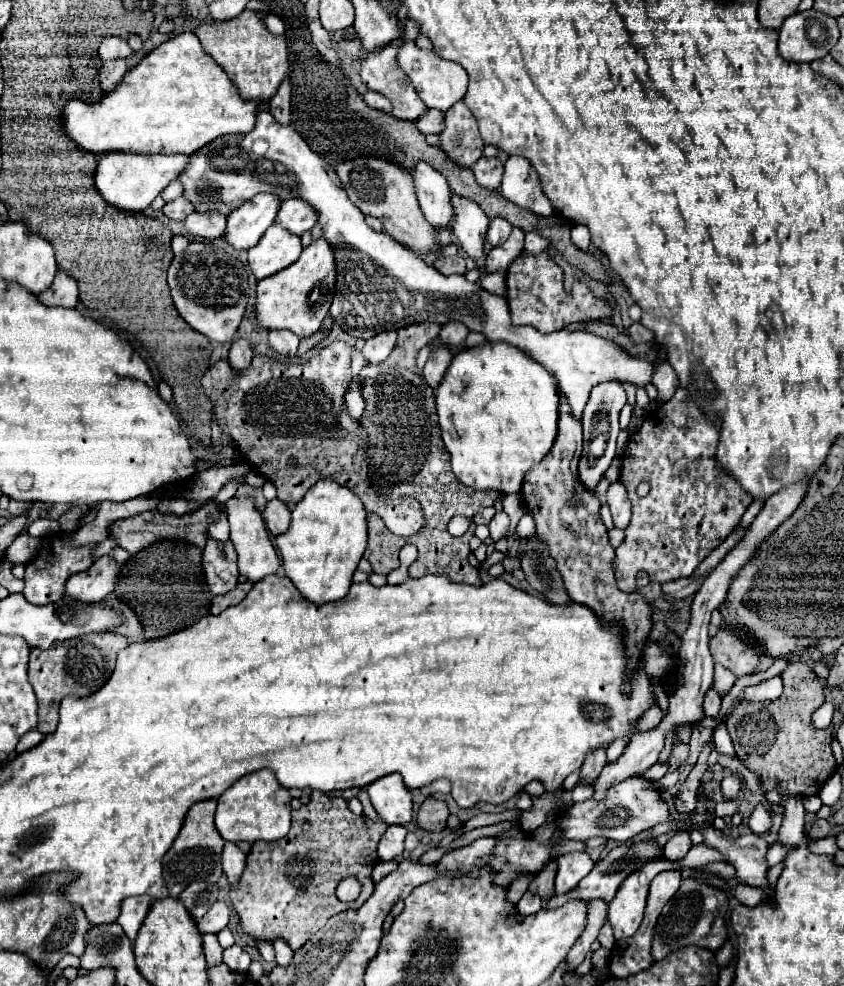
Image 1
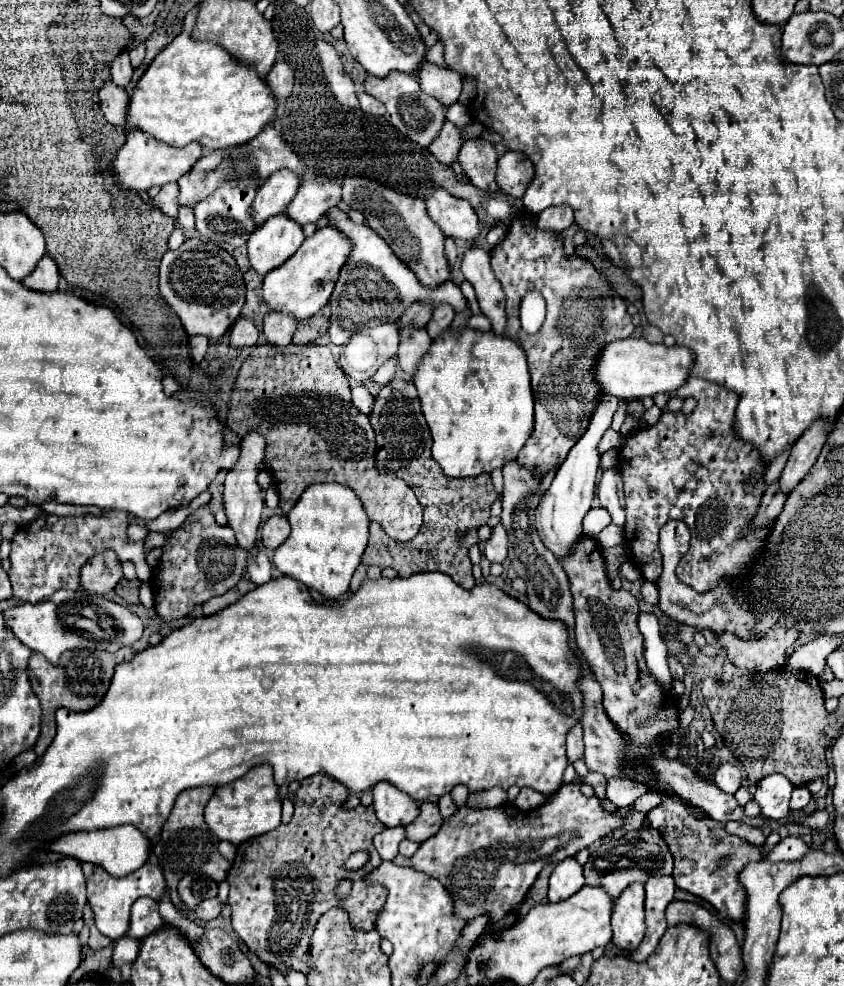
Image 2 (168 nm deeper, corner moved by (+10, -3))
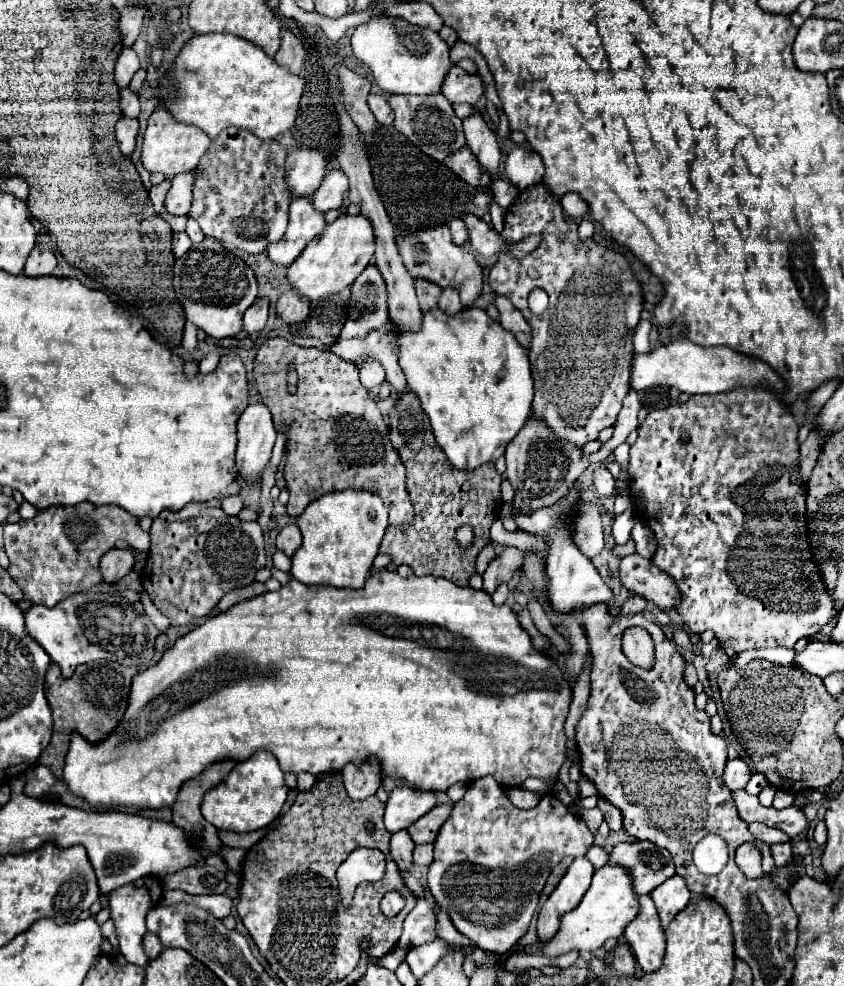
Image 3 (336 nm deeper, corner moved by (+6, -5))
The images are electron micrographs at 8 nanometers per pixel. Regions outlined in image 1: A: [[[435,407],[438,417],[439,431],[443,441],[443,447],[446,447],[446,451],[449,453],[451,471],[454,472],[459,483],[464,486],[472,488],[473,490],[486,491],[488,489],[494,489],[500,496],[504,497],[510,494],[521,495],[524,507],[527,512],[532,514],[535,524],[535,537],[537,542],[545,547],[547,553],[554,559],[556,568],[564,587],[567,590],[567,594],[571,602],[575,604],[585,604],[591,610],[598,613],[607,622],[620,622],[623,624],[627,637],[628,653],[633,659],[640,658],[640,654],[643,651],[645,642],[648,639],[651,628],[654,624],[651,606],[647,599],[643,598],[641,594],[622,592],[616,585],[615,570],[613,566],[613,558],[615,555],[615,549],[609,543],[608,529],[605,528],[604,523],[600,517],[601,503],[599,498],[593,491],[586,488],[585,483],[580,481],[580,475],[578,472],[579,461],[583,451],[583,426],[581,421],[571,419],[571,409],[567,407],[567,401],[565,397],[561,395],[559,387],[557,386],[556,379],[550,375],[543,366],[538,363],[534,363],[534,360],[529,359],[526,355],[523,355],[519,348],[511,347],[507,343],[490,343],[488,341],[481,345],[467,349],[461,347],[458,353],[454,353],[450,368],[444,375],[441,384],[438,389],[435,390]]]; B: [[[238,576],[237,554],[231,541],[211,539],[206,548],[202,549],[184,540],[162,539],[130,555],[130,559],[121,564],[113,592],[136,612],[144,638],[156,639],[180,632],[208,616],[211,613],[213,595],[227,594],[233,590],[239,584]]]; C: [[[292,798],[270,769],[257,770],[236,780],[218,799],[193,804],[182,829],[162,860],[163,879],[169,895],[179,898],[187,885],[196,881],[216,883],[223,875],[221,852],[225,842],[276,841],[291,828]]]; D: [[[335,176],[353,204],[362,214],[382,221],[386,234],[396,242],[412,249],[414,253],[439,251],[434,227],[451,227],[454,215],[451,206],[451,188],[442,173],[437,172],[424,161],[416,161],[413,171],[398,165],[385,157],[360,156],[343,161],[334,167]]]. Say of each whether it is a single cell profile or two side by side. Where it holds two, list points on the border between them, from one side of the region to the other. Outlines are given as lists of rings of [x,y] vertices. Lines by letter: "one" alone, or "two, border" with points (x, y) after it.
A: two, border (561, 395), (556, 438), (550, 450), (541, 461), (536, 463), (524, 475), (519, 493)
B: two, border (203, 549), (201, 566), (207, 582), (207, 588), (212, 595)
C: two, border (217, 799), (214, 826), (225, 841)
D: two, border (411, 171), (413, 190), (421, 214), (433, 227)

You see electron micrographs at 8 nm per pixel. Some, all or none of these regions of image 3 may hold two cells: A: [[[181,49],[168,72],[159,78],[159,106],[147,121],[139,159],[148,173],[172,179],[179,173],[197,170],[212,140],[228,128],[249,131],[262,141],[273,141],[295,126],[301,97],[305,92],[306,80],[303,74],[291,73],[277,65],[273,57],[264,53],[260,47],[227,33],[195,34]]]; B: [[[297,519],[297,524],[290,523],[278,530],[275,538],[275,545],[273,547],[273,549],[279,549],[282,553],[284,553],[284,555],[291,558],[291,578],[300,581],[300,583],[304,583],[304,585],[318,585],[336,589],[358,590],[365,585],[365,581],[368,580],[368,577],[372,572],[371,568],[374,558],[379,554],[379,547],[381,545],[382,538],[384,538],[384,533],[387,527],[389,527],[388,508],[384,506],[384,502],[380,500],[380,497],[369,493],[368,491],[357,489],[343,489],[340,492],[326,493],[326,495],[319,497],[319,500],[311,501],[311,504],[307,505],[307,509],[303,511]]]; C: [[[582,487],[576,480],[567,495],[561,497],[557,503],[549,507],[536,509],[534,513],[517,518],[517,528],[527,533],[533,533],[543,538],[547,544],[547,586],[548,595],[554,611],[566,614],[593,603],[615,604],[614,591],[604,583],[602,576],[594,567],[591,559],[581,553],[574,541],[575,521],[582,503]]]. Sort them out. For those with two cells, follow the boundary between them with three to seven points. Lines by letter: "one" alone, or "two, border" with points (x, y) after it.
A: two, border (159, 105), (161, 104), (179, 122), (201, 128), (212, 139)
B: two, border (297, 523), (301, 534), (301, 542), (291, 555), (291, 558)
C: one

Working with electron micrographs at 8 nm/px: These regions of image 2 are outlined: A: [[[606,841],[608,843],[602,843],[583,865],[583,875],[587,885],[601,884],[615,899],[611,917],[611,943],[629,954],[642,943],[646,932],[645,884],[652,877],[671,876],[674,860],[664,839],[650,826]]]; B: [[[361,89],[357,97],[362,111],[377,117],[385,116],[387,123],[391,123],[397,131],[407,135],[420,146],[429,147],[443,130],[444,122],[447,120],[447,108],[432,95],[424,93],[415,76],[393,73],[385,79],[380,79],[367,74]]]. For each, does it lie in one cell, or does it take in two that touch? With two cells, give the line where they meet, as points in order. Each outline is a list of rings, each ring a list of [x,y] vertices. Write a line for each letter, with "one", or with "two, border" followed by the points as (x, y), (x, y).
A: two, border (644, 884), (640, 882), (631, 883), (615, 900)
B: two, border (361, 90), (368, 92), (381, 102), (385, 107), (385, 115)

